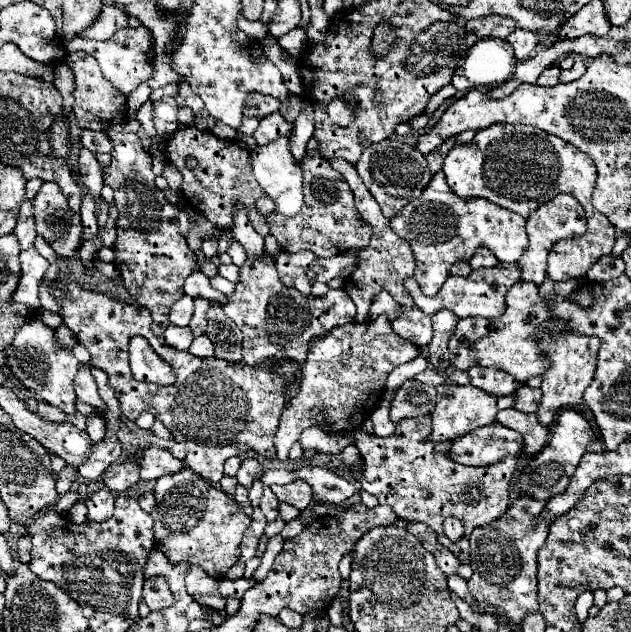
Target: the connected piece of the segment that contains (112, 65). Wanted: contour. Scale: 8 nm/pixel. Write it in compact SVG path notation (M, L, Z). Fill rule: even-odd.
M124 27L120 31L116 31L108 41L86 41L80 37L74 37L66 43L66 53L74 53L74 51L84 51L88 55L92 55L100 67L104 77L116 85L122 93L132 93L142 81L146 81L148 77L152 77L152 61L148 57L148 49L152 47L152 35L146 27Z

